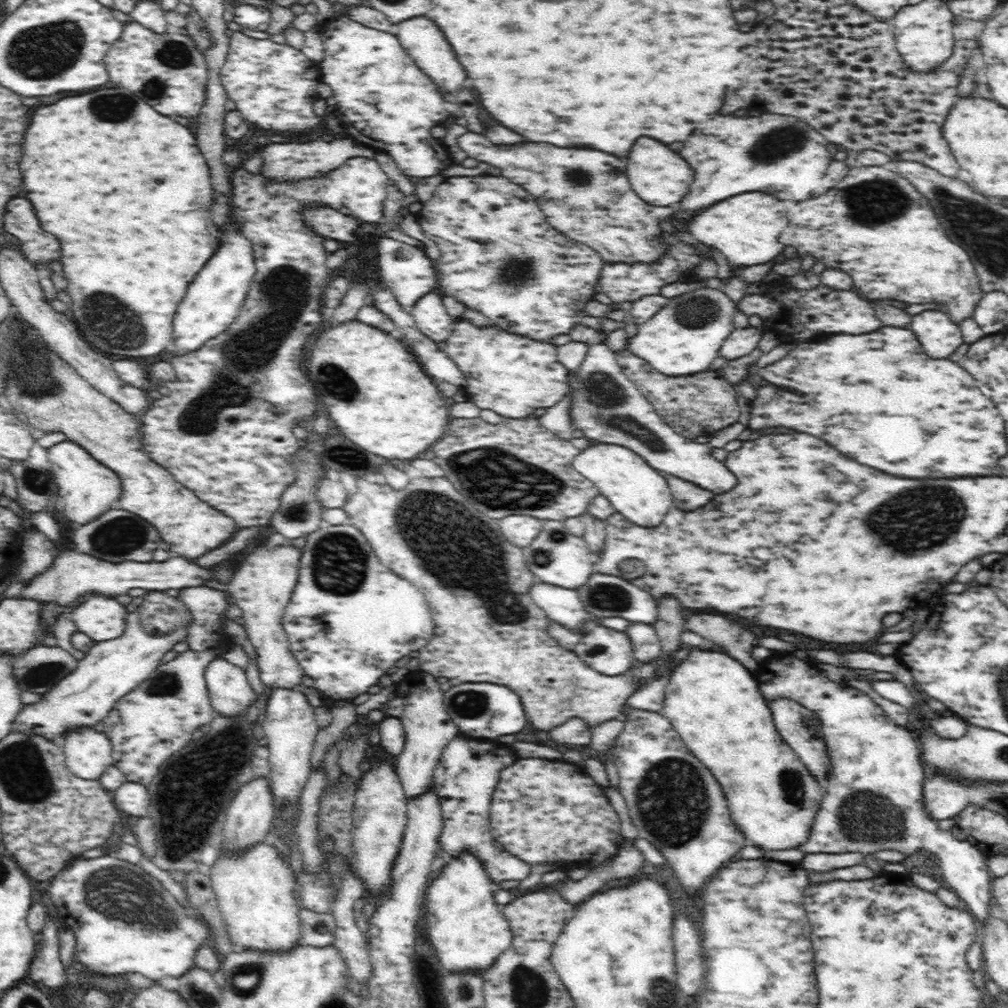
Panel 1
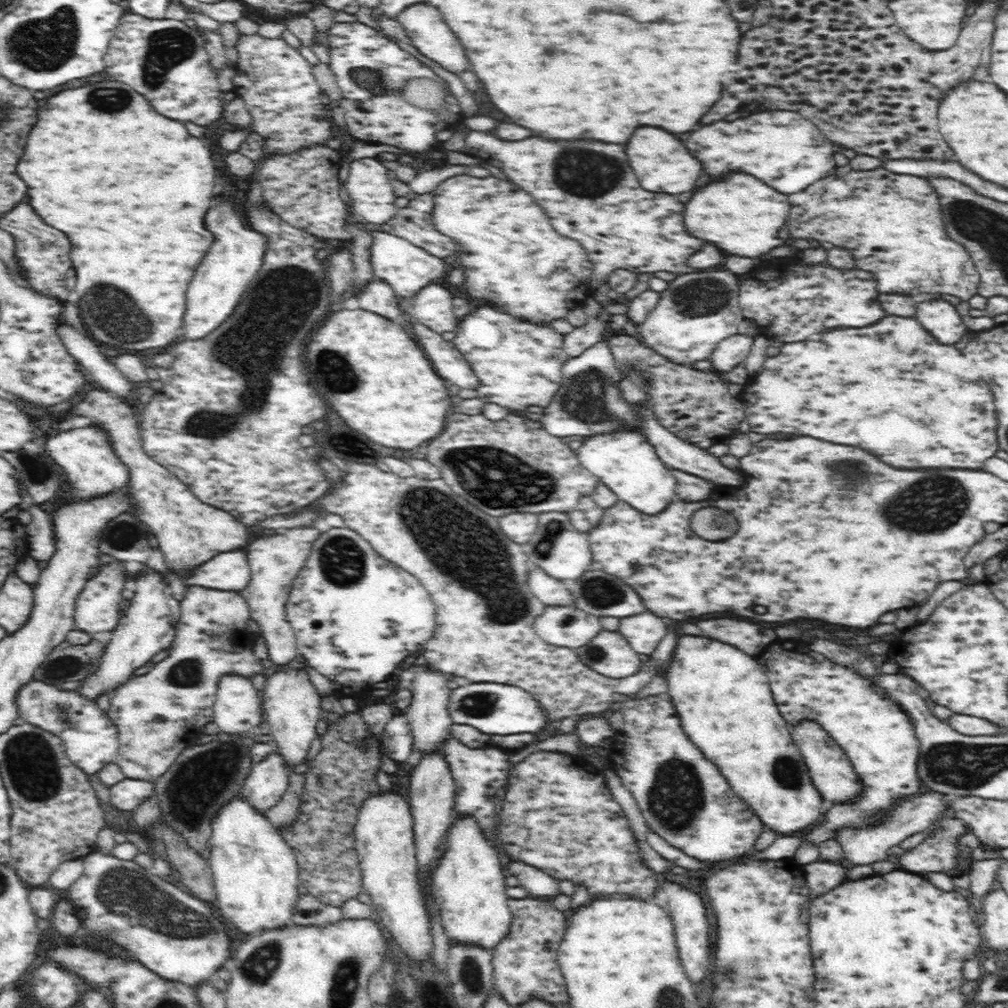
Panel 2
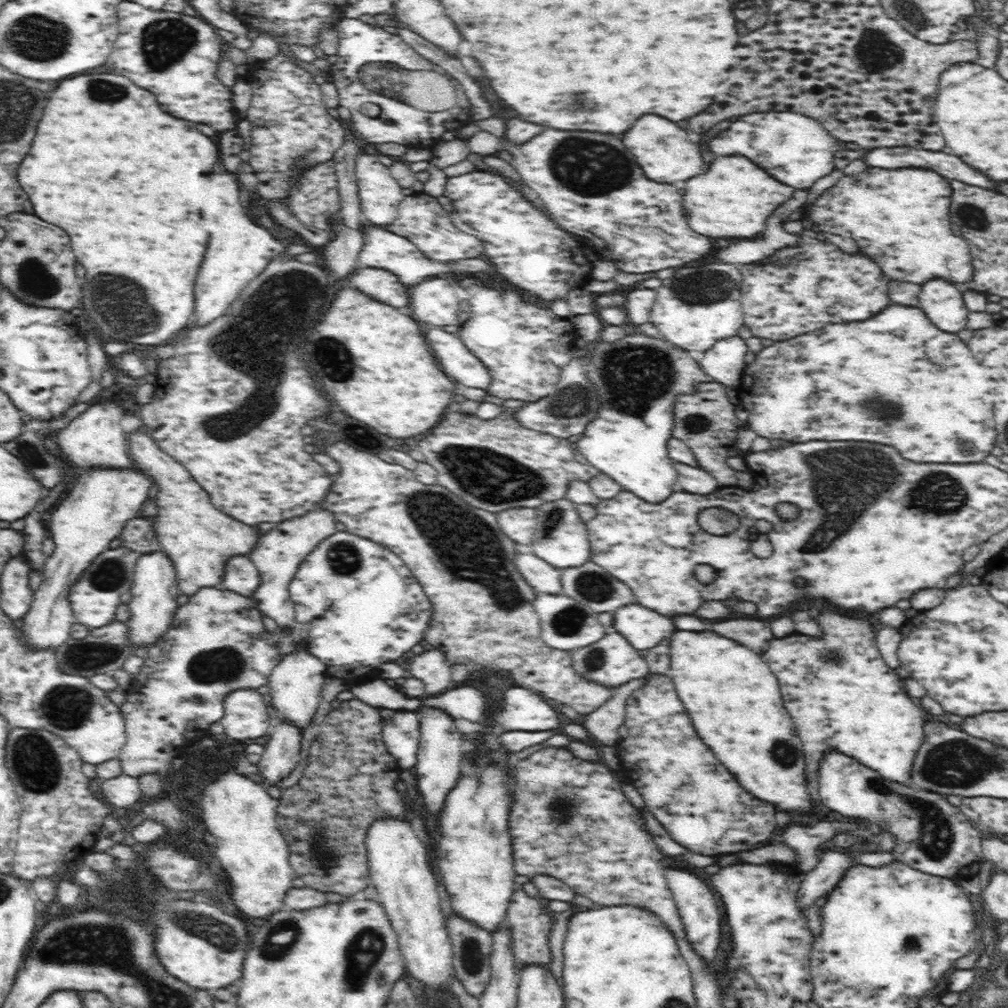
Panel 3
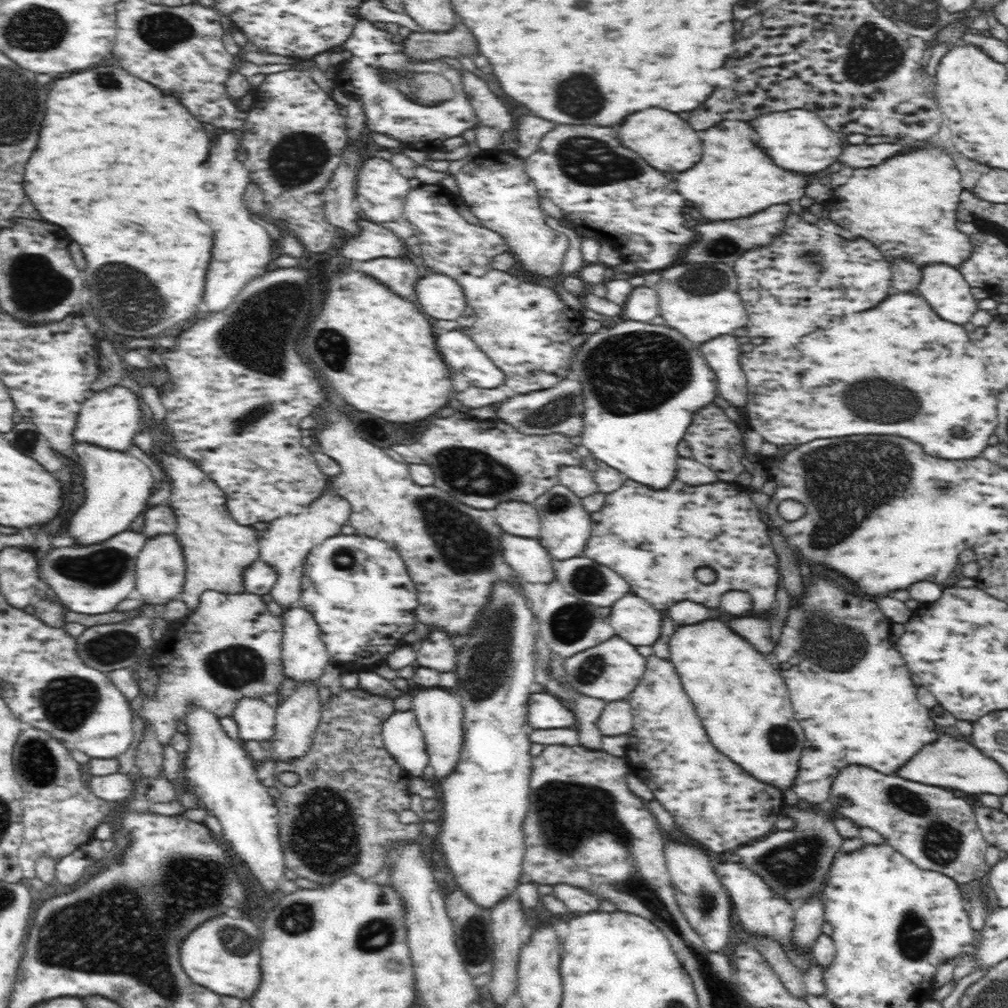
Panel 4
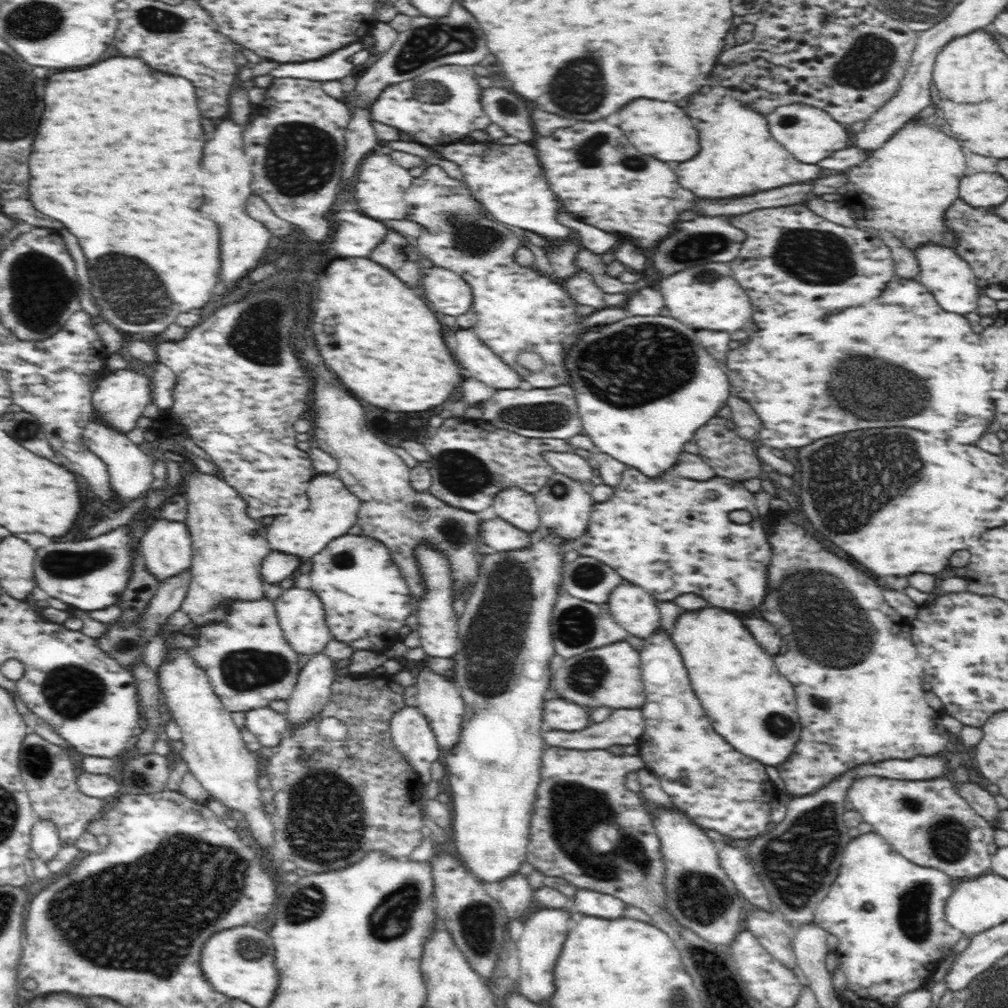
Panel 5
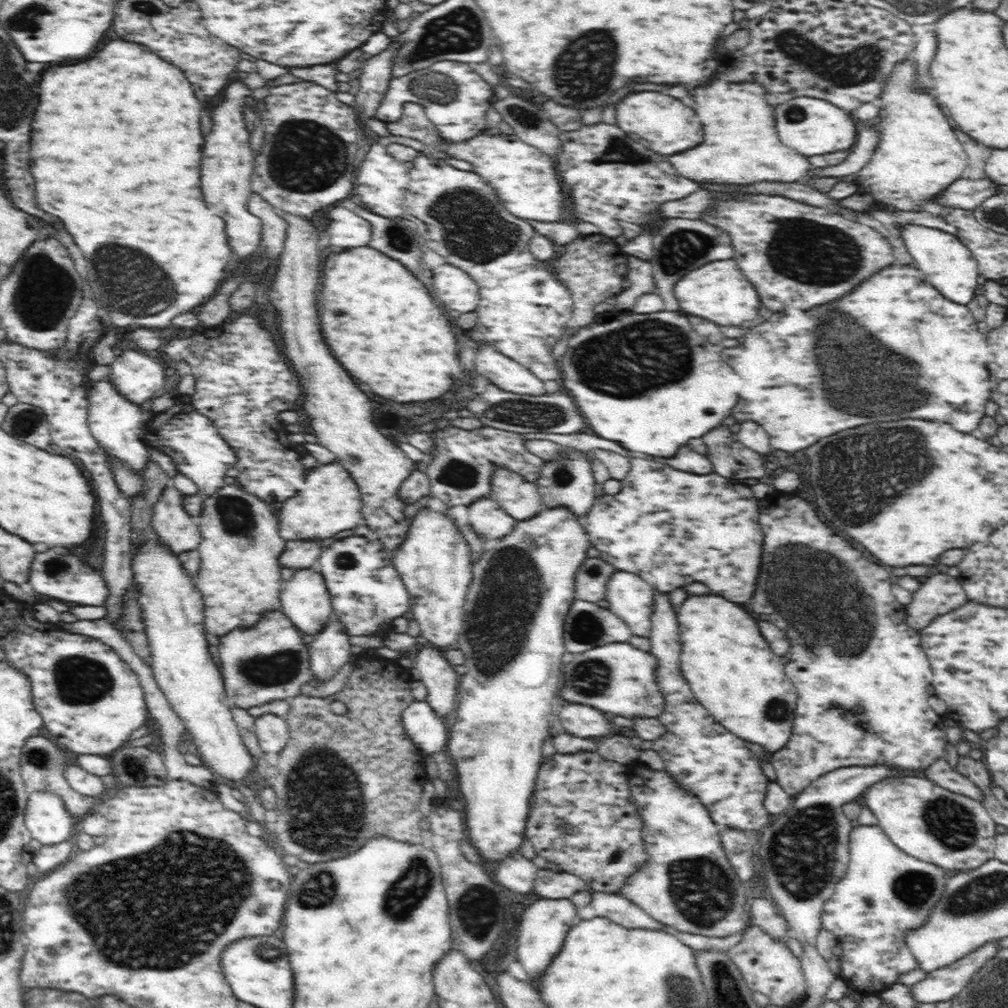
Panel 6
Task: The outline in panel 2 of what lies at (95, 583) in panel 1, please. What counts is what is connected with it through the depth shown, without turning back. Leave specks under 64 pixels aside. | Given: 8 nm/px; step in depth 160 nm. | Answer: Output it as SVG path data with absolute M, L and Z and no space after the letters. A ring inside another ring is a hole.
M243 551L221 552L198 567L185 573L176 569L166 572L166 582L182 582L206 589L225 590L238 593L250 582L250 567Z

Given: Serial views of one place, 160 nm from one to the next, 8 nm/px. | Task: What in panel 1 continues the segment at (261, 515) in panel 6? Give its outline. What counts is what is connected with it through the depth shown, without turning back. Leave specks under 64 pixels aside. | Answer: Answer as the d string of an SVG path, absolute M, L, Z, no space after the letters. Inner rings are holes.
M54 351L46 354L52 382L56 384L42 396L22 396L14 380L8 380L6 396L24 414L26 424L44 432L62 432L71 444L86 449L99 464L114 471L122 485L121 509L144 518L154 525L162 540L169 544L166 550L175 556L195 560L220 548L237 531L235 521L204 502L193 490L178 482L173 474L154 462L145 453L141 438L140 419L126 412L124 407L92 388L73 368Z

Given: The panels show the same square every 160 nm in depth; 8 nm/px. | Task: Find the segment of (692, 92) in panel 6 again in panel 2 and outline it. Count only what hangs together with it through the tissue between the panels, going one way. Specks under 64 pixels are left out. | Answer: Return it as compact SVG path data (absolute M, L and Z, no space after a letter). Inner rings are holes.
M734 178L726 186L702 186L694 190L694 196L684 208L684 224L696 238L708 240L718 248L746 258L758 258L772 248L784 244L778 238L790 212L790 202L784 193L770 190L758 178Z

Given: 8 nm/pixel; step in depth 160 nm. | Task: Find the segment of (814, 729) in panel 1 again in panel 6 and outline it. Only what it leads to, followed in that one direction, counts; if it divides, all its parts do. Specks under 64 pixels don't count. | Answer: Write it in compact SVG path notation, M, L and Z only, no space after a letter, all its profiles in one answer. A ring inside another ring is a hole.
M886 778L864 792L866 806L878 819L878 826L903 853L923 862L946 868L949 873L972 870L995 859L996 819L972 798L960 796L926 778Z

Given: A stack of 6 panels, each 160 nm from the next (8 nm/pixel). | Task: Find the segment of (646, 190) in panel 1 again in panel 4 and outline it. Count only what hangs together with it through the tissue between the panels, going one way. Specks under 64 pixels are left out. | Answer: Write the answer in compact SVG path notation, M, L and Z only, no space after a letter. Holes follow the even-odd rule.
M642 110L642 114L634 114L626 126L616 126L616 130L624 146L638 152L654 170L684 173L702 158L698 134L678 114L670 114L668 110Z

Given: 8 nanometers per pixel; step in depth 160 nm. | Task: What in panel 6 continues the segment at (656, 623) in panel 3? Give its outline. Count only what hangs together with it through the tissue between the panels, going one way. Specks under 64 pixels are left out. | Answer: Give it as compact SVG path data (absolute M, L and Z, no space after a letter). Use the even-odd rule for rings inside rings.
M614 572L608 581L608 609L620 617L636 636L650 636L650 616L655 590L642 578L628 572Z

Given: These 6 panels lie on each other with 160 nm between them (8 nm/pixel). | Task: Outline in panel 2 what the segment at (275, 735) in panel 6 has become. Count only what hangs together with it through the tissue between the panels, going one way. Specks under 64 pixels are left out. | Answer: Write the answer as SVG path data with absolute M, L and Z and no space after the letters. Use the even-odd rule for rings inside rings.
M220 675L215 690L213 722L228 734L250 733L263 720L261 697L245 675Z

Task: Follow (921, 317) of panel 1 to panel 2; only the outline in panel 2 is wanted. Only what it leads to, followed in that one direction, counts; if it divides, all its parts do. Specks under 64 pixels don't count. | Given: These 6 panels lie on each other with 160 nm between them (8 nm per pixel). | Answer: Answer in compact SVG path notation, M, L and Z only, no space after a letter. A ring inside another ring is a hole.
M920 298L916 306L916 318L942 344L958 342L967 328L954 304L938 298L928 298L924 302Z

